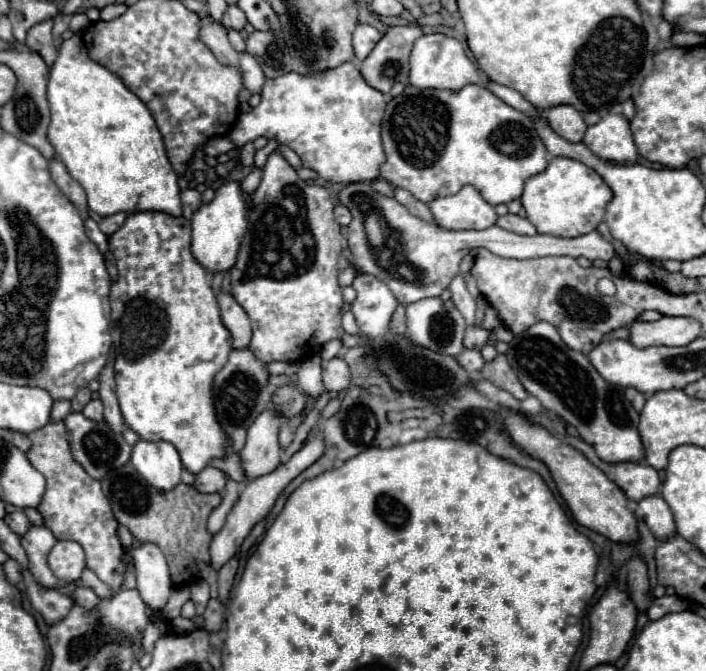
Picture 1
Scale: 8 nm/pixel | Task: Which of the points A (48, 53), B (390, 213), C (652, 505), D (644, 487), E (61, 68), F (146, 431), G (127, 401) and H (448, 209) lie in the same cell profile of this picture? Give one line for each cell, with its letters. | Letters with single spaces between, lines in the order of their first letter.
A
B
C
D
E
F G
H

